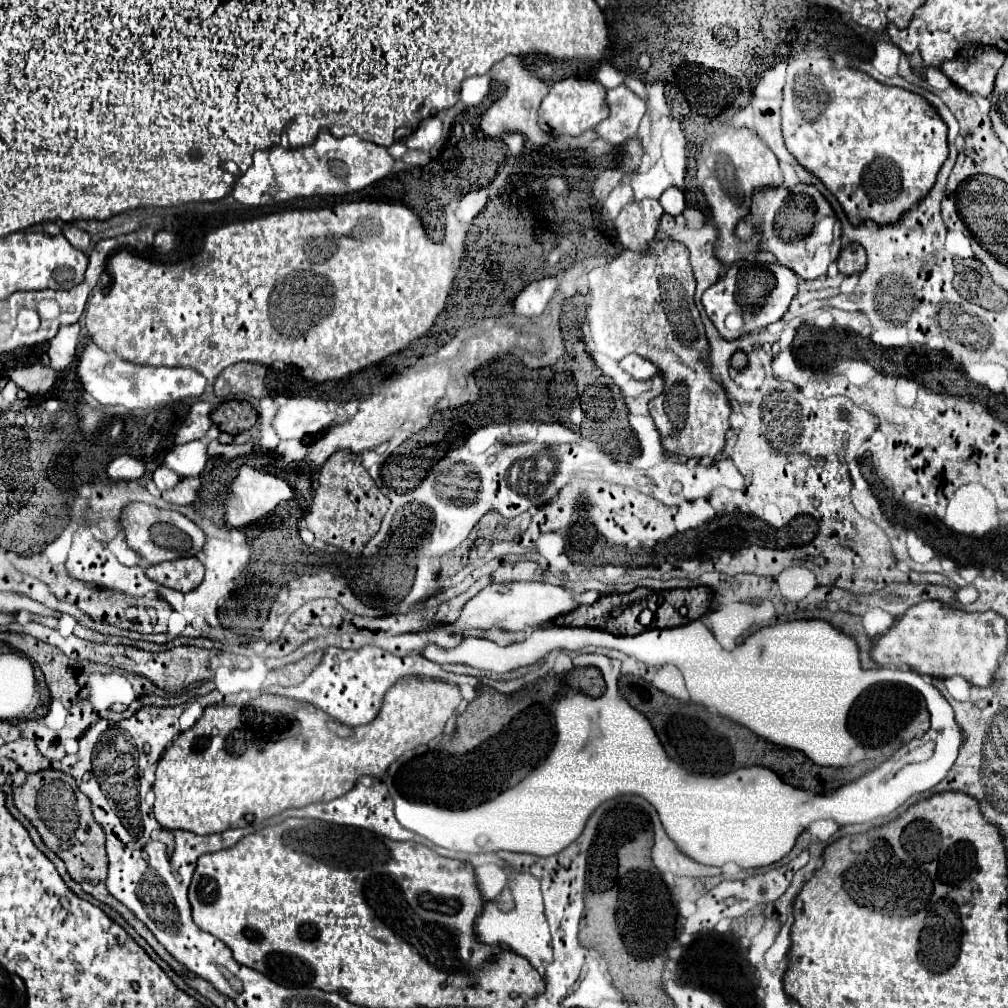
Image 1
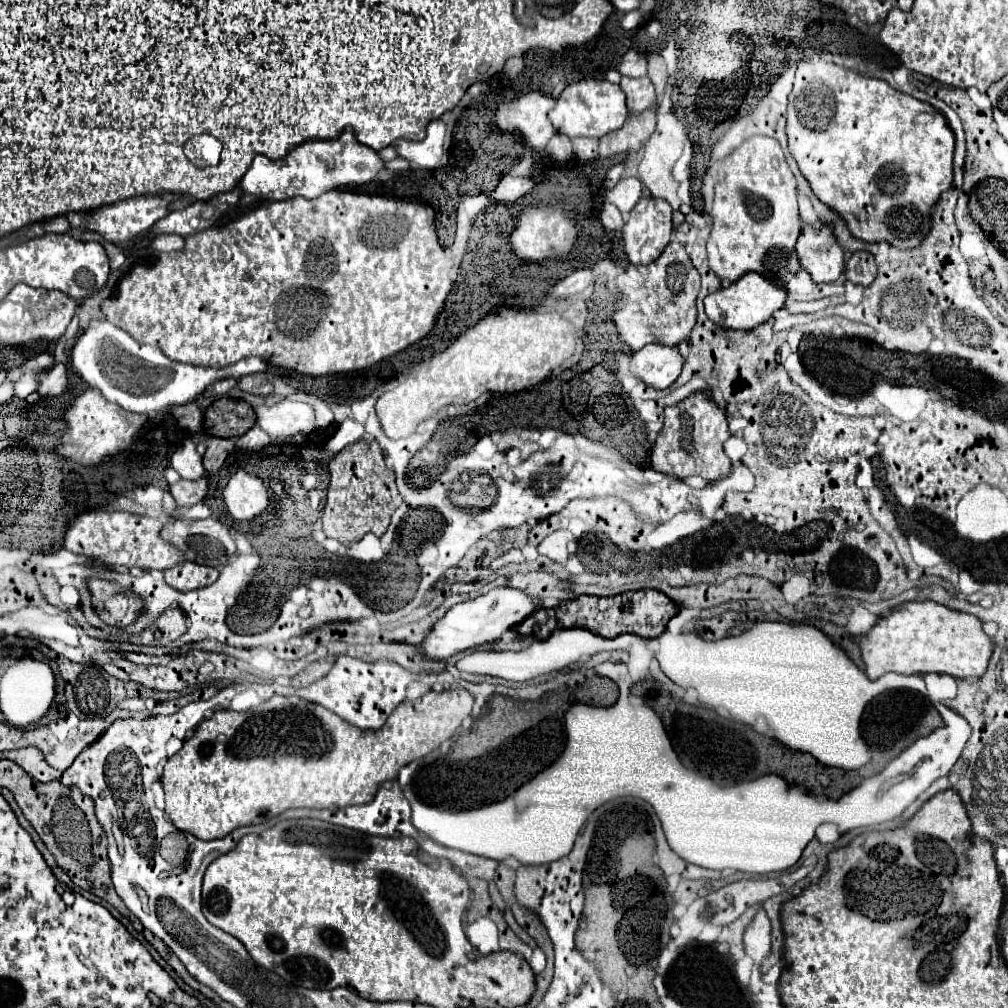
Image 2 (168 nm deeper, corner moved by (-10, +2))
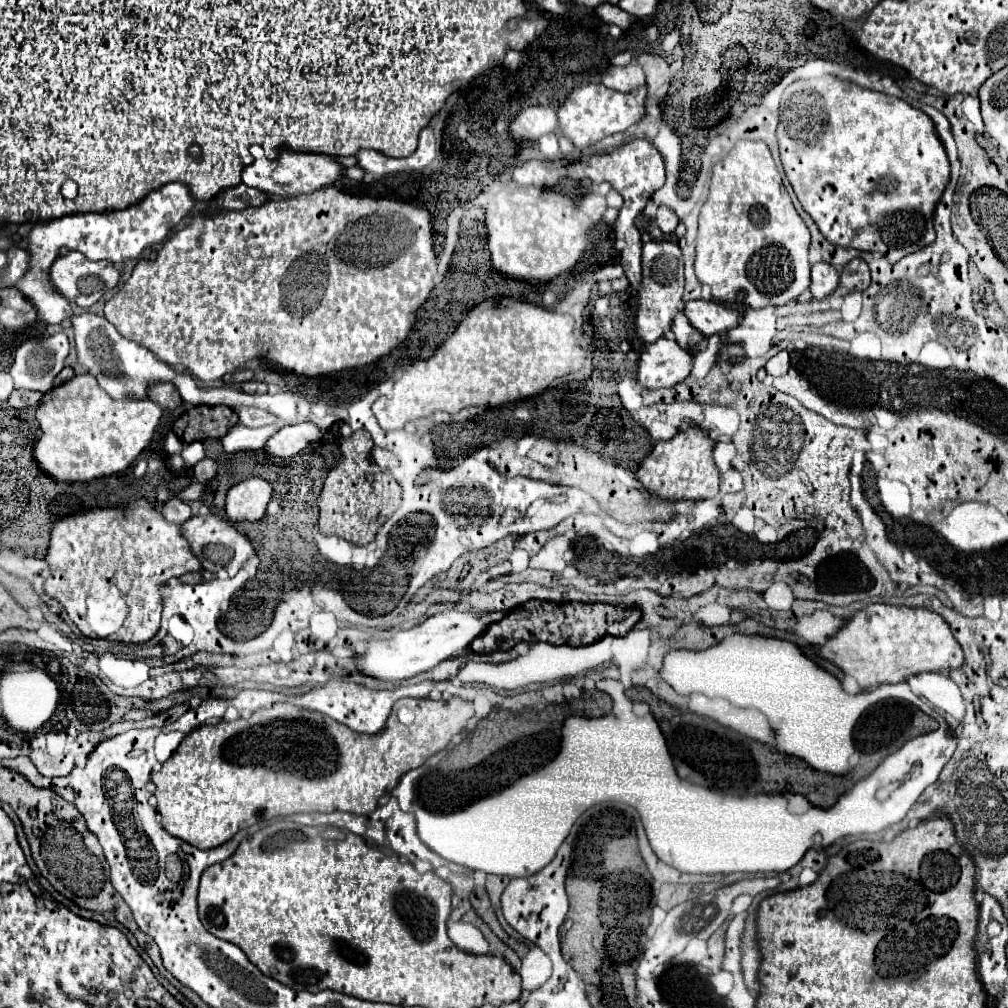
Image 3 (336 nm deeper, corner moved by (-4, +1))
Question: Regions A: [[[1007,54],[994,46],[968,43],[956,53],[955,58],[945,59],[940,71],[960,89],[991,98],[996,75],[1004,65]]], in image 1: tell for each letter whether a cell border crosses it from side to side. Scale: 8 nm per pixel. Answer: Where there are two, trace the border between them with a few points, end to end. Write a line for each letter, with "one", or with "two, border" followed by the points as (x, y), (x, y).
A: one

